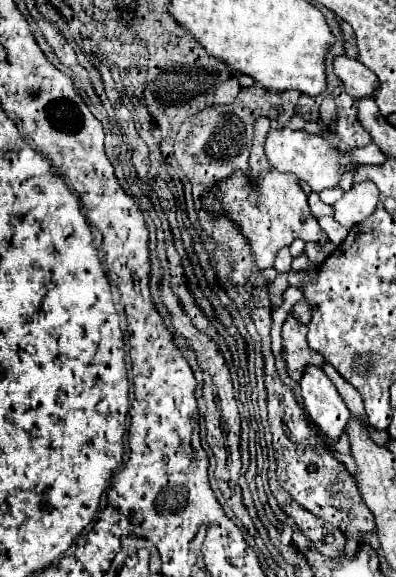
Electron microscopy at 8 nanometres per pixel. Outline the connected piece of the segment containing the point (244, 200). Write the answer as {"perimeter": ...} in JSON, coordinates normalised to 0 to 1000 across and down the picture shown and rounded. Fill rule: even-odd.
{"perimeter":[[[699,295],[659,298],[649,315],[619,312],[609,298],[573,308],[548,333],[528,333],[513,340],[513,354],[543,367],[568,367],[583,381],[593,381],[614,402],[614,409],[639,426],[639,444],[649,451],[654,468],[674,468],[689,461],[694,440],[715,426],[735,426],[740,416],[760,412],[765,419],[826,419],[821,399],[801,388],[795,374],[780,364],[775,336],[750,319],[750,305],[715,302]]]}

